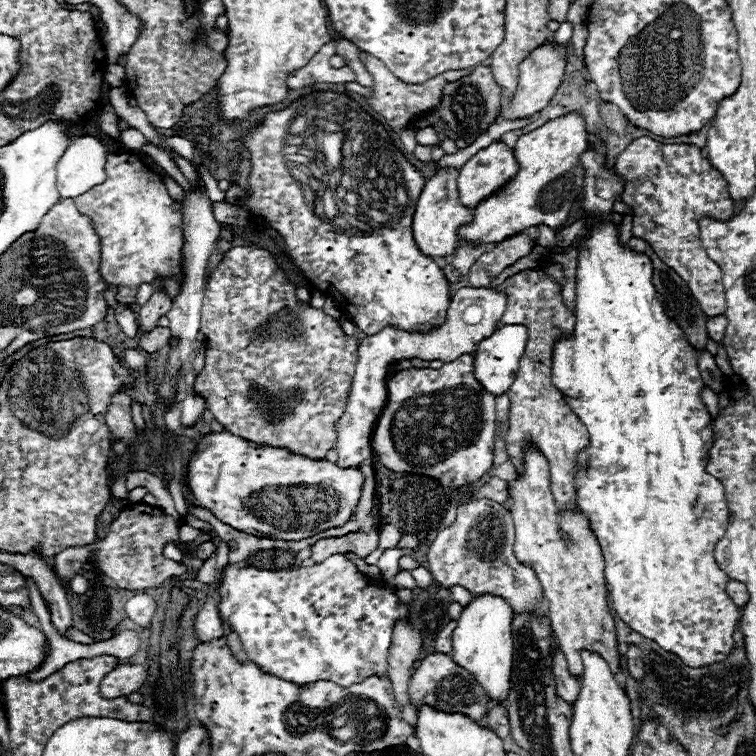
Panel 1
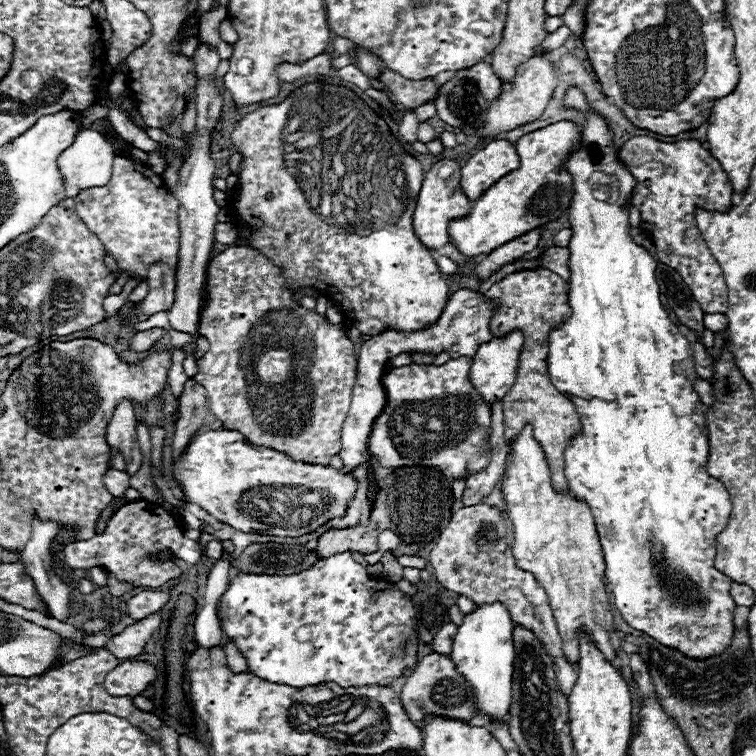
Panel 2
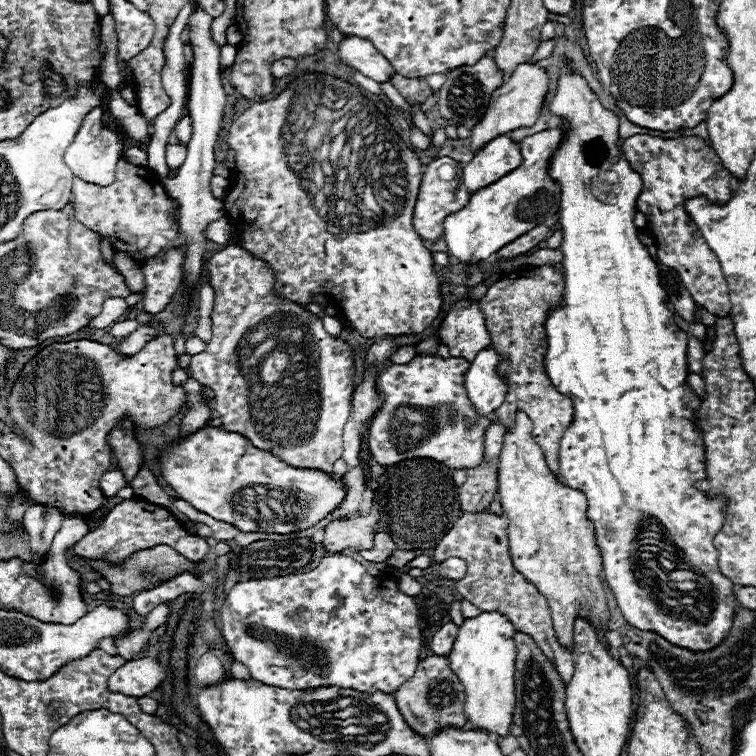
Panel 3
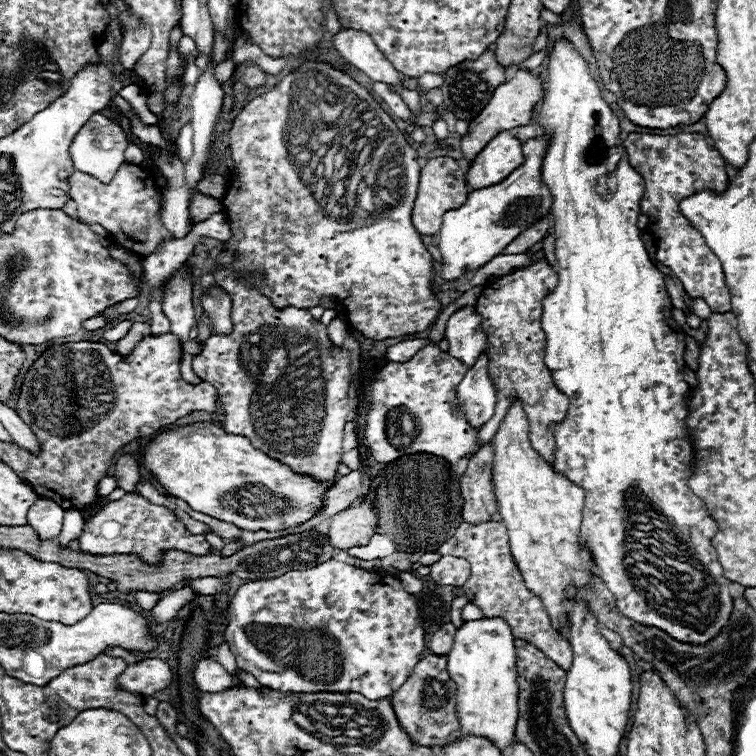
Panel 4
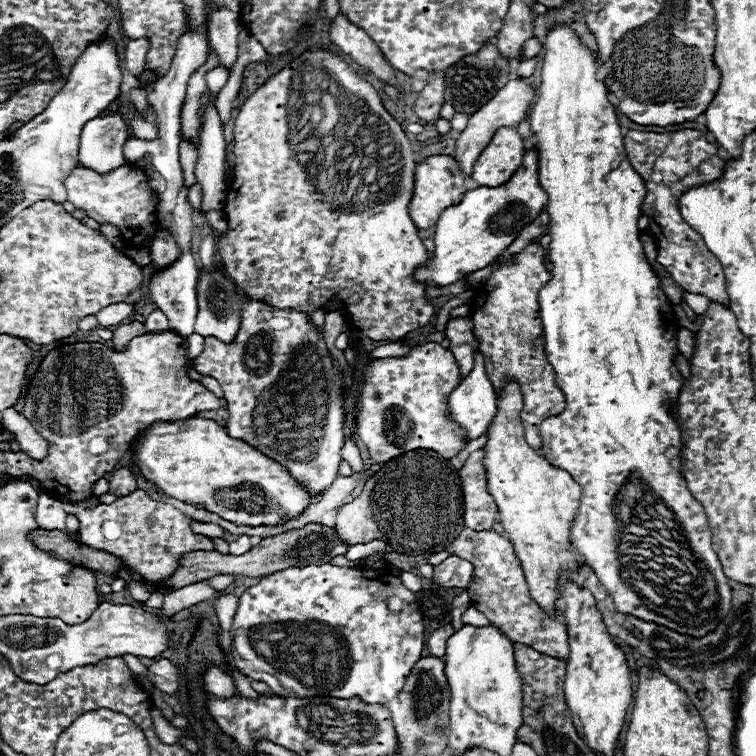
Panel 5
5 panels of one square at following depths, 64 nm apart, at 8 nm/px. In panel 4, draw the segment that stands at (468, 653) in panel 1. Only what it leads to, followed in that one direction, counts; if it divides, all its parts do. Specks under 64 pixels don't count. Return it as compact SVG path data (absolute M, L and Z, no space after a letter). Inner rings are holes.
M502 618L464 622L454 636L446 660L446 670L456 684L456 718L460 722L456 736L482 736L498 750L510 746L518 722L516 648L510 626Z

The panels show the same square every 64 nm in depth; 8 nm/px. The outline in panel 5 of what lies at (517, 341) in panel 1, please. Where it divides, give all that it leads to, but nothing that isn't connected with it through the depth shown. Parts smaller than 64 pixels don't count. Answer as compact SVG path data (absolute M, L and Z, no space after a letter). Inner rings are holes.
M478 350L474 368L466 380L450 394L446 416L452 418L466 434L466 440L482 436L496 414L496 394L484 372L484 356Z

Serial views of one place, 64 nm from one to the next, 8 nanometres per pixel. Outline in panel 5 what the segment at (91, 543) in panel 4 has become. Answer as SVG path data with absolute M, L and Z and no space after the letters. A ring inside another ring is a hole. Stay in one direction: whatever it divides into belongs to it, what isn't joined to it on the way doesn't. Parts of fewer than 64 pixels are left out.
M136 490L112 504L98 504L96 508L86 508L82 502L64 502L62 508L78 518L78 536L86 546L122 558L132 570L150 582L172 578L184 554L198 550L208 551L207 545L214 548L214 542L210 538L194 534L188 528L192 524L188 516L170 504L160 504L148 498L144 490ZM184 520L188 520L188 524Z

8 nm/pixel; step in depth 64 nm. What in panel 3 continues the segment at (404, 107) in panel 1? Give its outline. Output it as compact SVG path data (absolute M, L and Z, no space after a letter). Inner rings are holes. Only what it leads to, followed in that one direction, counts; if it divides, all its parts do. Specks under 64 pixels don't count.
M396 74L392 80L390 80L398 92L408 98L408 100L416 100L416 102L424 102L434 90L426 84L424 78L404 78L400 74Z

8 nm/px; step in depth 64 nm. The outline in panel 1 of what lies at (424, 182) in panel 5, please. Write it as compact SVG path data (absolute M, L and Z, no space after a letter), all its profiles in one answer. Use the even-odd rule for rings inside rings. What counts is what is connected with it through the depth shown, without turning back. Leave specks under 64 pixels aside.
M438 168L426 180L426 184L422 188L422 194L418 198L412 232L414 232L414 240L420 248L420 252L424 252L426 256L436 258L436 256L452 254L452 250L460 242L460 238L456 234L456 228L460 224L470 224L472 218L474 218L474 210L460 202L456 180L458 180L458 168Z

